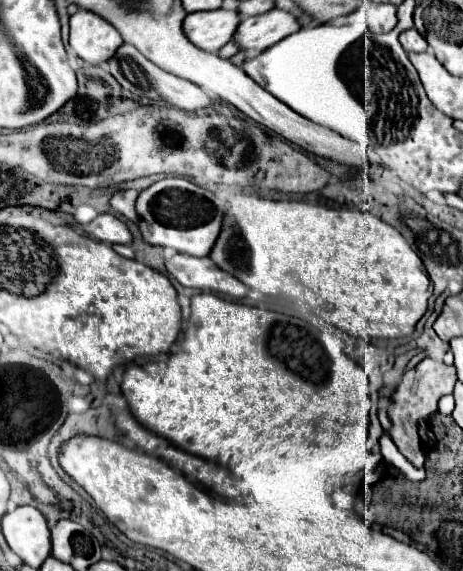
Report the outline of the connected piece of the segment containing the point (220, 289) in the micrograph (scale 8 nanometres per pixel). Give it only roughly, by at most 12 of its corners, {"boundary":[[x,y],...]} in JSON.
{"boundary":[[175,253],[165,267],[183,287],[243,299],[247,287],[209,257]]}

